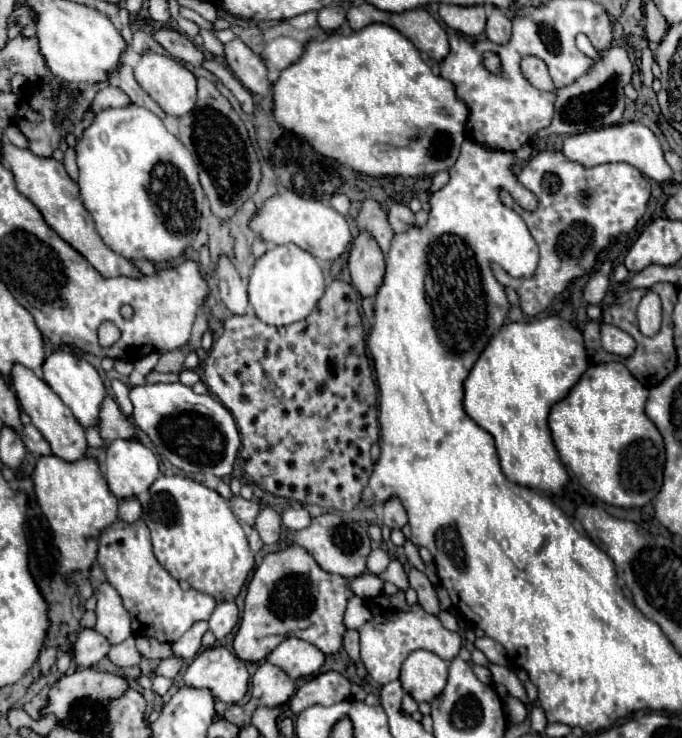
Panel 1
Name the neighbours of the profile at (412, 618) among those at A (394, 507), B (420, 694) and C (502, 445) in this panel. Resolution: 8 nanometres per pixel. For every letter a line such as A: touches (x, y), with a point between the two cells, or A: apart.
A: apart
B: touches (421, 649)
C: apart

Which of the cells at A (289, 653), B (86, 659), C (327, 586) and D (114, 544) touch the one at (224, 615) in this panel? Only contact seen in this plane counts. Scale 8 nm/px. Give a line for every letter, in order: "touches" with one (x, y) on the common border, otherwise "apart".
A: apart
B: apart
C: touches (238, 623)
D: touches (212, 611)

